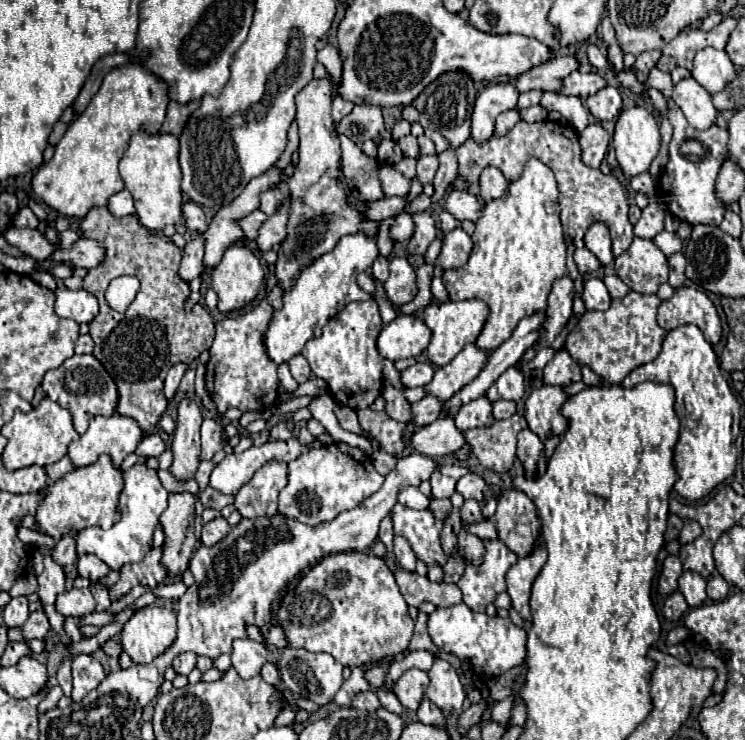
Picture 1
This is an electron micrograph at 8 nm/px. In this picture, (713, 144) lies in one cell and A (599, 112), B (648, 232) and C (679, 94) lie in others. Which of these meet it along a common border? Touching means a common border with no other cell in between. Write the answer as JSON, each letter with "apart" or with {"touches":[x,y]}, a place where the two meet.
{"A":"apart","B":{"touches":[662,201]},"C":{"touches":[683,114]}}

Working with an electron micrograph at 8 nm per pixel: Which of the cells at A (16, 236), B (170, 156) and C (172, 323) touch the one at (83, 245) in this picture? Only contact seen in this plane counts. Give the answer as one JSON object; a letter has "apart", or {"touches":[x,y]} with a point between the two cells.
{"A":{"touches":[48,258]},"B":"apart","C":{"touches":[103,248]}}

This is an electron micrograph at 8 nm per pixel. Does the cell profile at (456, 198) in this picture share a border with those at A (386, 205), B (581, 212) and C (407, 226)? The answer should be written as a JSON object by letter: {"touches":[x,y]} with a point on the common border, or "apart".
{"A":"apart","B":{"touches":[459,190]},"C":"apart"}

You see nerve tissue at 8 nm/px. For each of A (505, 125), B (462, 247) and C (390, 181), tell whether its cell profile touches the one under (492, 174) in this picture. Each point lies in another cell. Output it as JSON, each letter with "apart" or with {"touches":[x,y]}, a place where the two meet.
{"A":"apart","B":"apart","C":"apart"}

